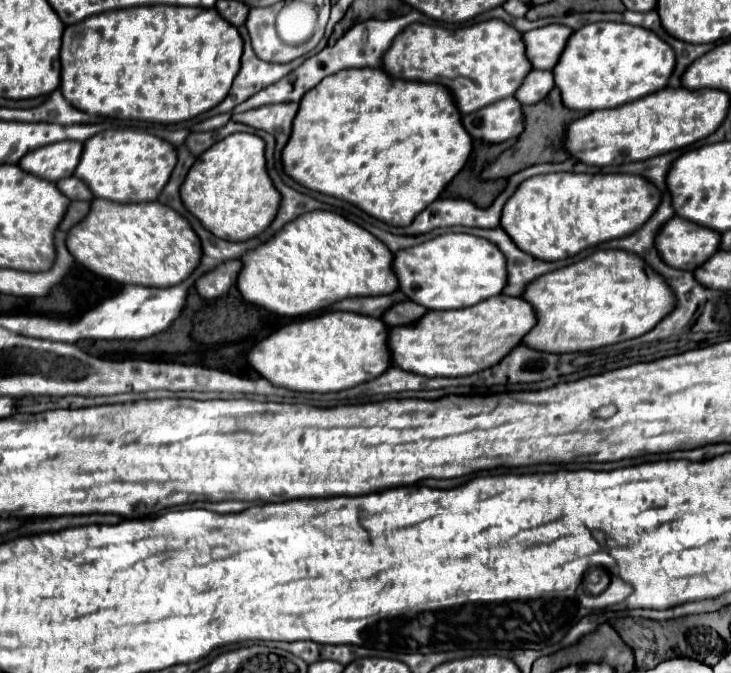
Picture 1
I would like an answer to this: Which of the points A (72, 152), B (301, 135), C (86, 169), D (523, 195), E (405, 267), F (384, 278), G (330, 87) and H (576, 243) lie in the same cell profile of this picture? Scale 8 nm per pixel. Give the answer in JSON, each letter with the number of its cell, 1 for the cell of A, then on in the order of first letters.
{"A":1,"B":2,"C":3,"D":4,"E":5,"F":6,"G":2,"H":4}

